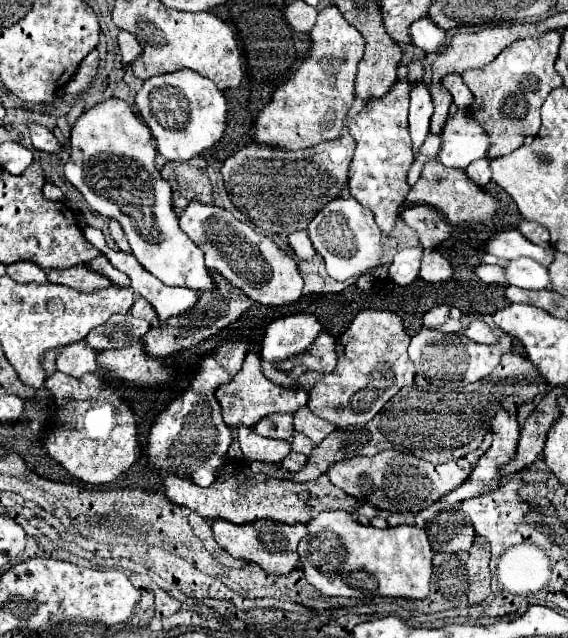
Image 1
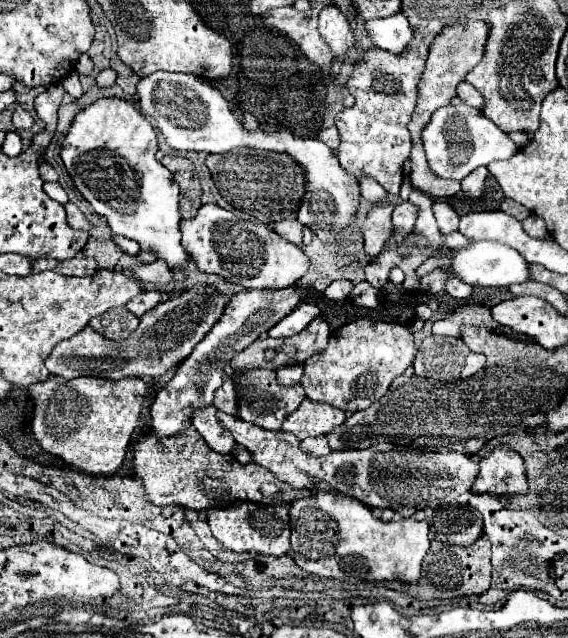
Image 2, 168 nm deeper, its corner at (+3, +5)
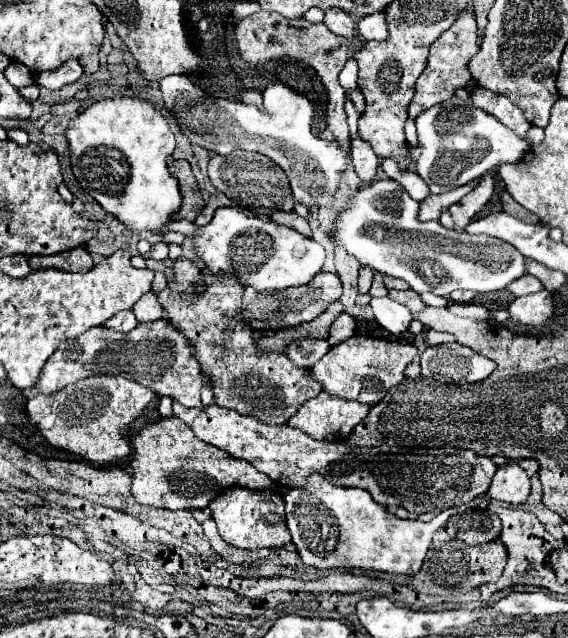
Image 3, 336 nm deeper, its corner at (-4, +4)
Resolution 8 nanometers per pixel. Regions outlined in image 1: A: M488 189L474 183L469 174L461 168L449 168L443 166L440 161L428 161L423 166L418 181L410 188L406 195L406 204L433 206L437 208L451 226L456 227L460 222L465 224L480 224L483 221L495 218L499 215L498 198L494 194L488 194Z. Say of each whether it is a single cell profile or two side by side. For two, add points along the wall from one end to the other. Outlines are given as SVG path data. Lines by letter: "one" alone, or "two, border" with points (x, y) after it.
A: one

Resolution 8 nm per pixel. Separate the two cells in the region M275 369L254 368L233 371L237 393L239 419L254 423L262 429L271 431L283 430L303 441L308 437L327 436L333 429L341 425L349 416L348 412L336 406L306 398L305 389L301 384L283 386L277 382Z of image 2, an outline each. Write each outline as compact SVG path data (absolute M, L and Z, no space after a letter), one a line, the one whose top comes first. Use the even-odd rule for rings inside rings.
M254 368L237 369L233 371L233 380L235 380L237 393L237 408L239 419L254 423L262 429L271 431L281 430L285 418L292 414L303 399L306 398L305 389L301 384L293 386L283 386L277 382L275 369Z
M305 398L301 405L285 418L281 430L295 435L301 441L308 437L327 436L341 425L347 416L348 412L336 406Z

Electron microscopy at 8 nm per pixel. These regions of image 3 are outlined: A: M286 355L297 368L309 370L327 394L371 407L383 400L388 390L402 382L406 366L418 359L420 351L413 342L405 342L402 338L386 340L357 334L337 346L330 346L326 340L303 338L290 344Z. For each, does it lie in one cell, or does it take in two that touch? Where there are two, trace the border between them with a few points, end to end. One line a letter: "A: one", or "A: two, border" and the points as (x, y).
A: two, border (331, 346), (320, 359), (308, 369)

